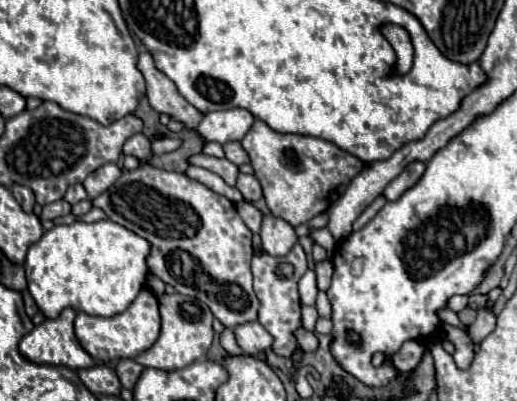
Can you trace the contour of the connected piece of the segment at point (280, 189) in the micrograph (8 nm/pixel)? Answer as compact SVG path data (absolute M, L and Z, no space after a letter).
M261 120L251 126L251 130L241 140L241 146L251 158L251 166L263 186L263 196L271 214L283 218L291 226L305 224L311 218L323 214L349 186L353 176L357 176L357 172L361 172L365 166L361 160L327 140L279 134Z

